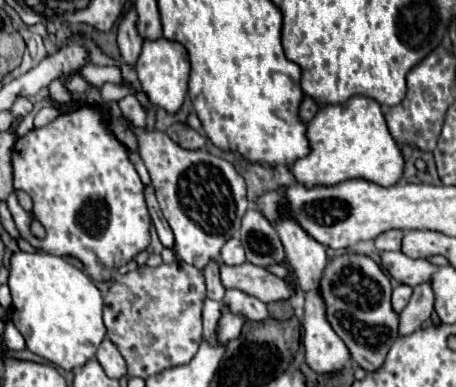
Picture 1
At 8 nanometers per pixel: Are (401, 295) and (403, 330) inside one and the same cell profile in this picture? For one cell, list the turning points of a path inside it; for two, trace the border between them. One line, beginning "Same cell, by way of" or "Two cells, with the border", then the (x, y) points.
Two cells, with the border (399, 315), (400, 312), (402, 312), (402, 310), (404, 310), (404, 308), (408, 305), (408, 302), (410, 301), (410, 298), (413, 294), (413, 289)

